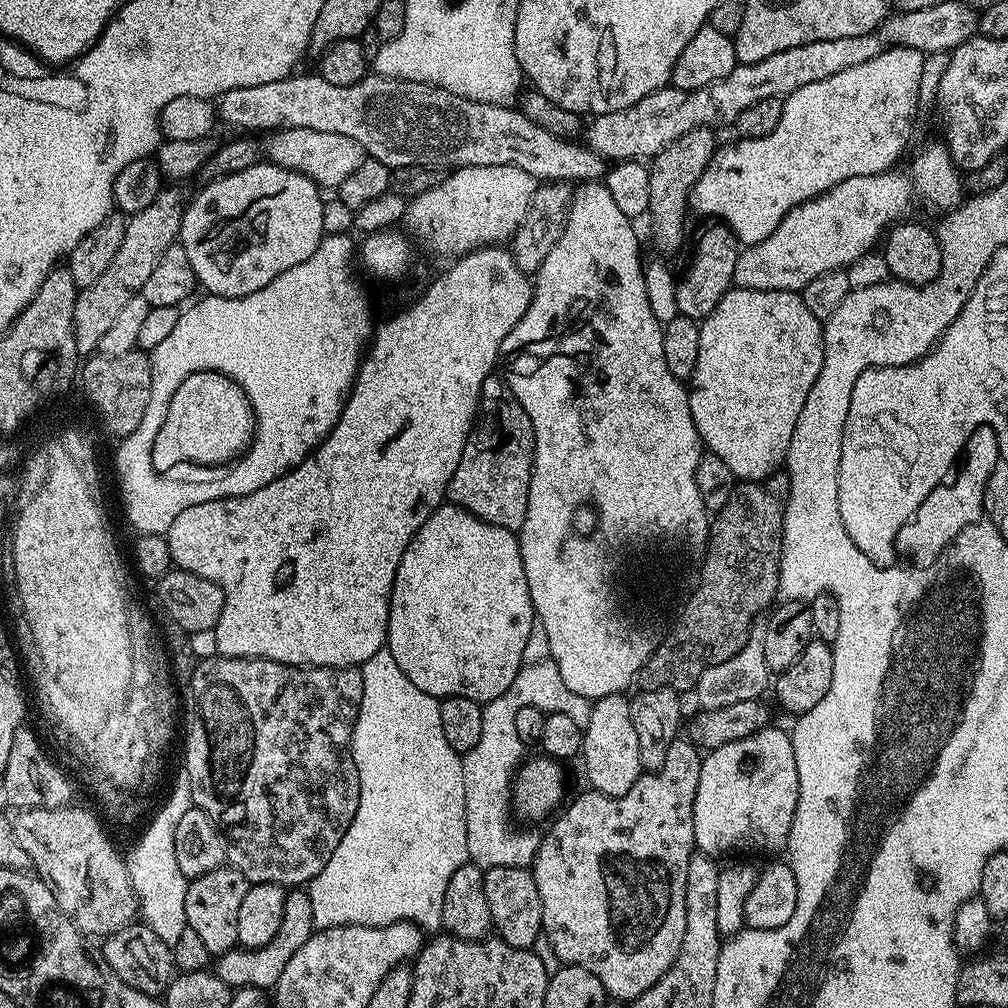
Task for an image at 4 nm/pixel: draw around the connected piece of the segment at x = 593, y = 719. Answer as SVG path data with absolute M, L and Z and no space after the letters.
M610 694L594 701L587 723L583 725L584 776L589 780L591 791L607 796L621 796L638 782L642 775L638 754L638 730L634 730L632 702L627 695Z

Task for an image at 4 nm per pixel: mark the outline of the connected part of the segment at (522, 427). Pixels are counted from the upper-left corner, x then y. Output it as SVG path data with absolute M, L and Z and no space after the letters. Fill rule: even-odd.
M490 375L482 382L480 407L462 458L458 458L458 470L454 470L454 478L448 483L447 499L494 526L518 530L526 518L535 456L536 439L530 414L522 410L522 402L514 398L506 381L499 375Z

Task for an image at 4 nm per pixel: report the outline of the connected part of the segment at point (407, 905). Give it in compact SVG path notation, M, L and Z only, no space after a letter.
M381 650L378 654L374 654L374 658L359 665L359 670L362 674L362 702L352 731L352 757L360 779L360 801L358 810L354 814L354 822L350 822L346 834L342 834L342 842L338 842L334 854L330 854L330 862L326 862L320 874L308 881L306 885L310 910L314 910L312 927L323 930L339 924L361 924L371 928L381 928L403 920L411 920L422 930L439 929L442 925L442 898L446 898L446 885L450 882L450 874L454 874L454 870L458 870L463 864L469 863L466 850L466 782L462 774L464 761L461 753L456 752L454 746L450 746L450 742L446 742L446 733L442 730L440 700L418 690L418 686L414 686L414 682L410 682L410 678L402 674L398 662L394 662L394 654Z

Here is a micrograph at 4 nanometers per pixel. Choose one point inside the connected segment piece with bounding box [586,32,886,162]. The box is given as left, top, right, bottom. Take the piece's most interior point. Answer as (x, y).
(642, 131)

